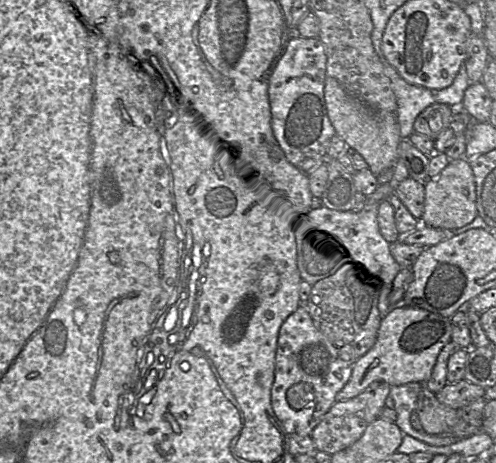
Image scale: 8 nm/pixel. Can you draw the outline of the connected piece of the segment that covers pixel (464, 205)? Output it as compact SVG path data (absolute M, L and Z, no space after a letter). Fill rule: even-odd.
M466 158L450 161L437 178L425 183L425 202L421 224L437 229L454 230L470 224L476 216L475 178Z

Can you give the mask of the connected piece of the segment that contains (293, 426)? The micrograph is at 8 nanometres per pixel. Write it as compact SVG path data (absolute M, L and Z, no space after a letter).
M299 306L282 324L275 358L275 377L271 389L271 405L284 431L288 435L311 436L314 428L336 402L337 393L349 381L357 359L352 344L335 346L314 325L308 311Z

